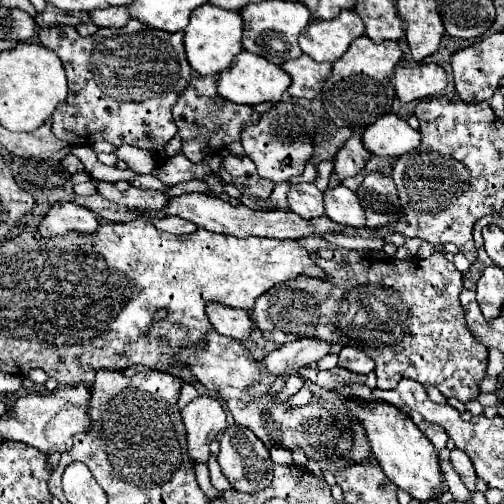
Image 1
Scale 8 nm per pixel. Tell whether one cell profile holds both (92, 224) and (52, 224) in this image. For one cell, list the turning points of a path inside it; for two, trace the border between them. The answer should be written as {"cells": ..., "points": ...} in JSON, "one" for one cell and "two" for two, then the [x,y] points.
{"cells":"one","points":[[72,223]]}

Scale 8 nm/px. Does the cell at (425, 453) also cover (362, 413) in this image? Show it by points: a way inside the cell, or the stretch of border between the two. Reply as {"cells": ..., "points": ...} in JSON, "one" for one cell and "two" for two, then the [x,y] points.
{"cells":"one","points":[[392,438]]}

